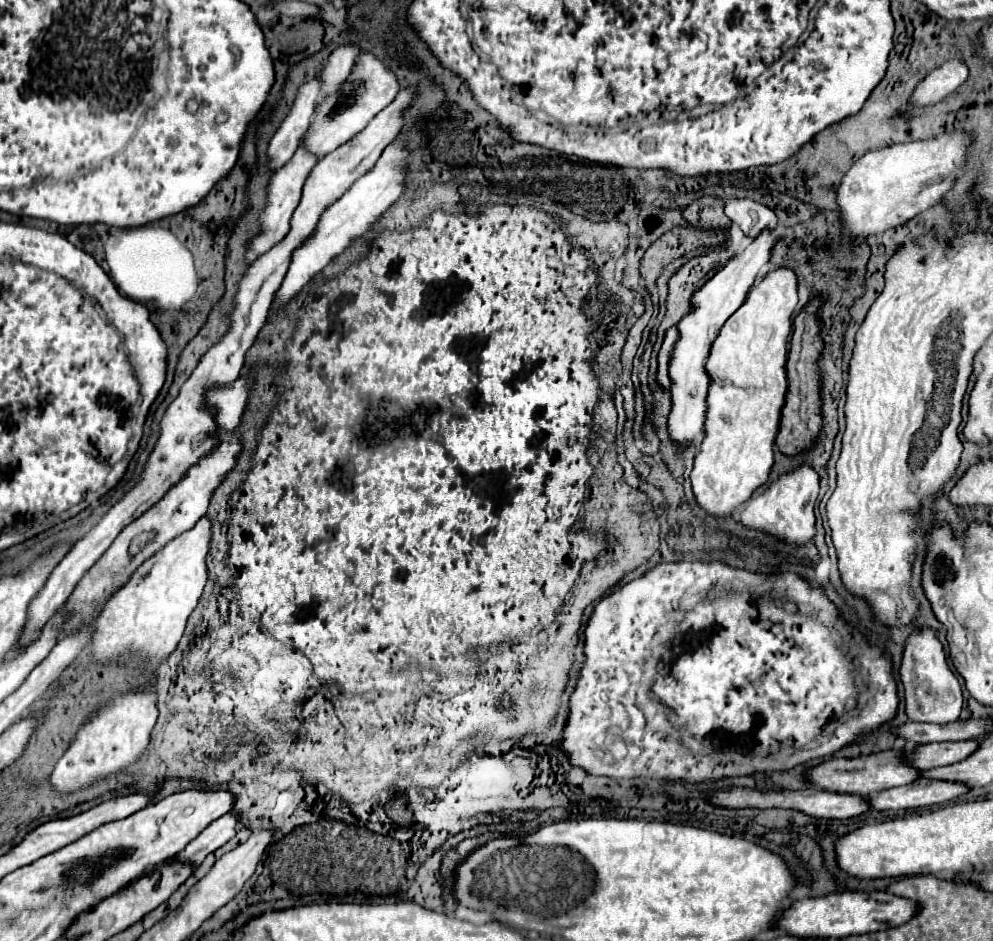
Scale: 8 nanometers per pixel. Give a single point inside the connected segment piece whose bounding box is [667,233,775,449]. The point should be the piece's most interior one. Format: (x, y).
(726, 291)

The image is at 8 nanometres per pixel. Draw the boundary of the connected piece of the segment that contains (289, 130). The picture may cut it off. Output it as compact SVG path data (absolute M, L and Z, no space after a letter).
M315 77L313 81L305 83L299 89L299 95L293 103L293 109L289 111L289 115L285 117L279 131L273 135L273 139L269 143L267 155L271 157L271 163L269 163L271 169L277 171L279 167L283 167L291 159L291 155L295 153L301 137L307 133L309 123L311 123L311 115L315 109L319 85L321 85L321 79Z

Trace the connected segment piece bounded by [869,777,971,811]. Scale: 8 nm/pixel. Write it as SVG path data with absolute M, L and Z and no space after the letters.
M917 779L911 785L887 789L869 799L871 807L877 811L885 809L911 809L911 807L929 807L941 805L971 791L969 785L957 781L935 781L935 779Z

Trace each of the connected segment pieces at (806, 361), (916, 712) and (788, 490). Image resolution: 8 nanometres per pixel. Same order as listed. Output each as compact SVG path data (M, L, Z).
M809 303L795 319L795 333L791 341L791 351L787 359L787 395L785 395L785 405L781 409L781 421L779 421L779 433L775 439L775 445L779 447L781 453L785 455L795 455L797 451L805 449L811 445L813 437L821 429L821 399L819 399L819 369L817 369L817 359L821 355L823 343L819 339L819 325L813 319L813 311L817 309L817 303Z
M931 627L915 629L905 641L903 665L901 665L901 681L905 687L905 707L911 721L923 723L951 723L959 719L963 695L957 677L949 671L947 657L943 653L943 645L935 637Z
M799 465L783 475L779 475L763 493L751 497L745 511L741 513L741 523L747 527L761 529L779 539L787 539L791 543L807 543L815 535L815 513L813 505L819 495L819 475L813 465Z

